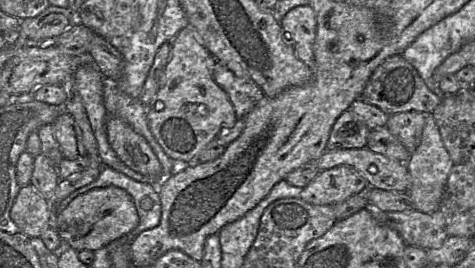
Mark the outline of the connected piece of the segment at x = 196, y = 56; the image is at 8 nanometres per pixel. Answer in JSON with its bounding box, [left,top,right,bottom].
[147,24,238,163]

